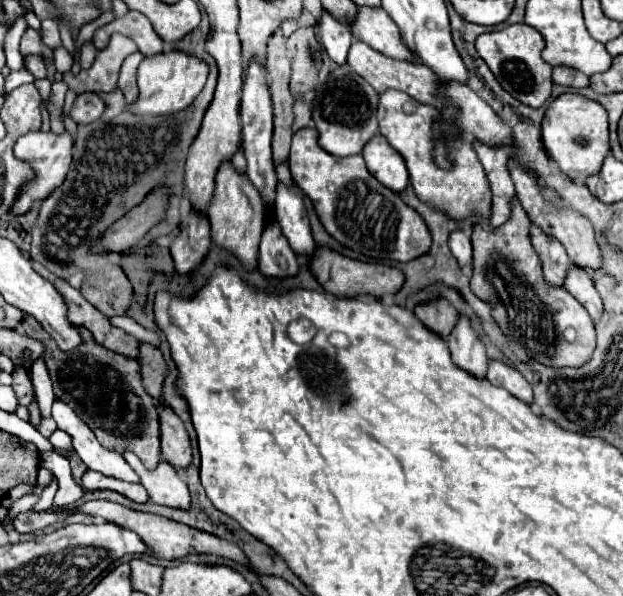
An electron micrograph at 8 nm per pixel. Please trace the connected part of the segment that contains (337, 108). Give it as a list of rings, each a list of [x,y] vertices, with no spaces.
[[[337,67],[325,83],[321,83],[315,89],[313,99],[313,123],[319,131],[319,145],[335,155],[335,157],[347,157],[357,155],[363,151],[365,143],[379,133],[377,125],[377,107],[379,107],[379,95],[375,95],[375,89],[361,79],[361,75],[355,75],[349,67]]]

